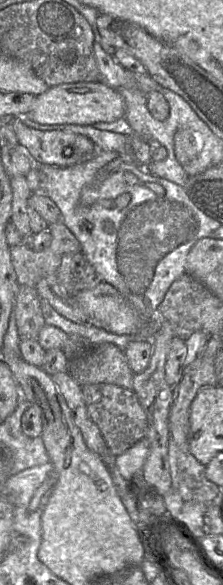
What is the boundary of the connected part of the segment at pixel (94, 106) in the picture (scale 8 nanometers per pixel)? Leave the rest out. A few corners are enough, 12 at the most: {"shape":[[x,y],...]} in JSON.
{"shape":[[102,82],[61,84],[23,117],[44,125],[94,125],[125,115]]}

